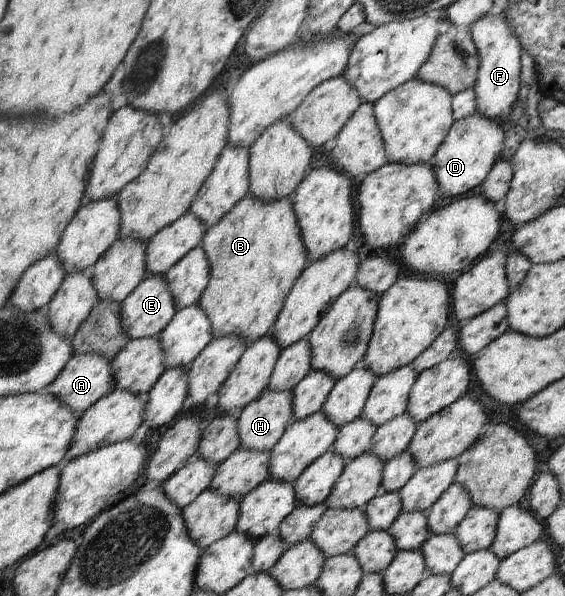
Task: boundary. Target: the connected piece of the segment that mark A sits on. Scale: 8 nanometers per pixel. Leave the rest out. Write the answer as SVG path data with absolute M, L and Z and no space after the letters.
M87 353L73 354L73 357L65 365L65 369L59 373L59 377L39 393L53 393L67 407L71 407L71 411L81 414L114 390L115 379L111 373L111 360L99 355L99 353Z

